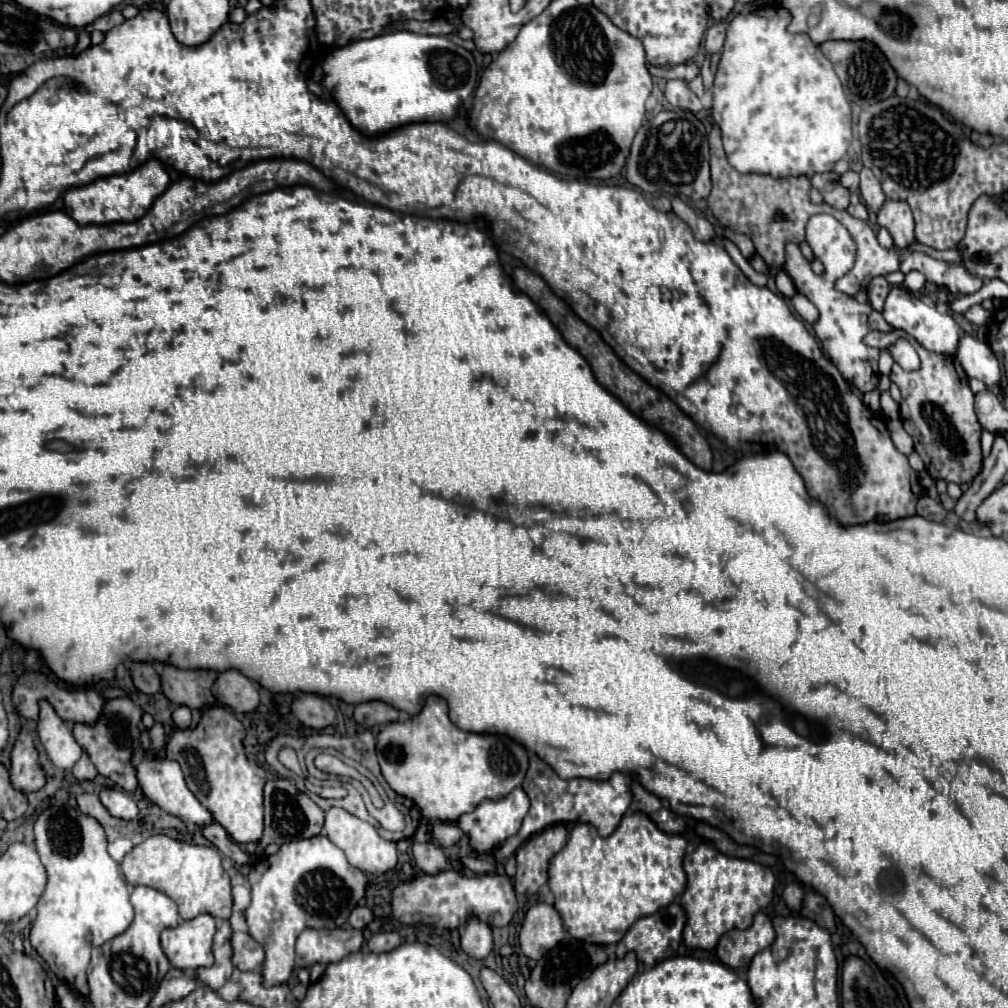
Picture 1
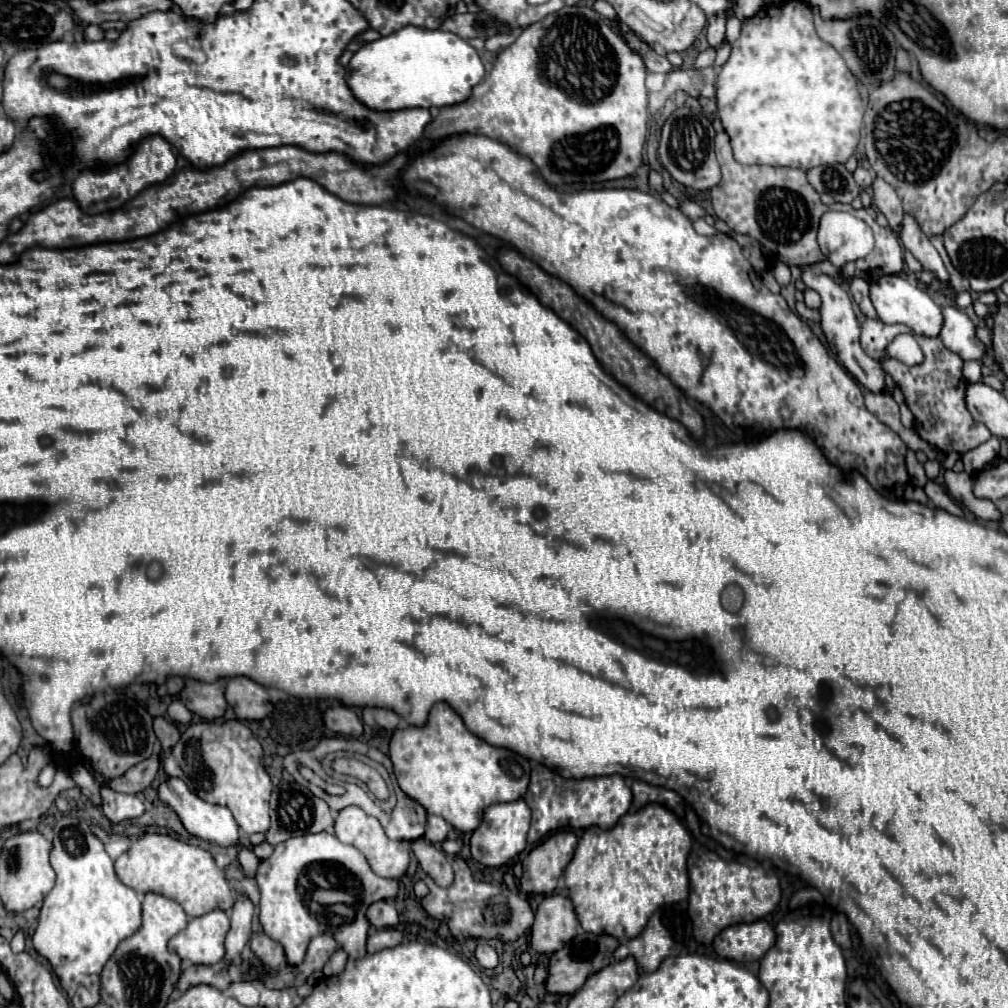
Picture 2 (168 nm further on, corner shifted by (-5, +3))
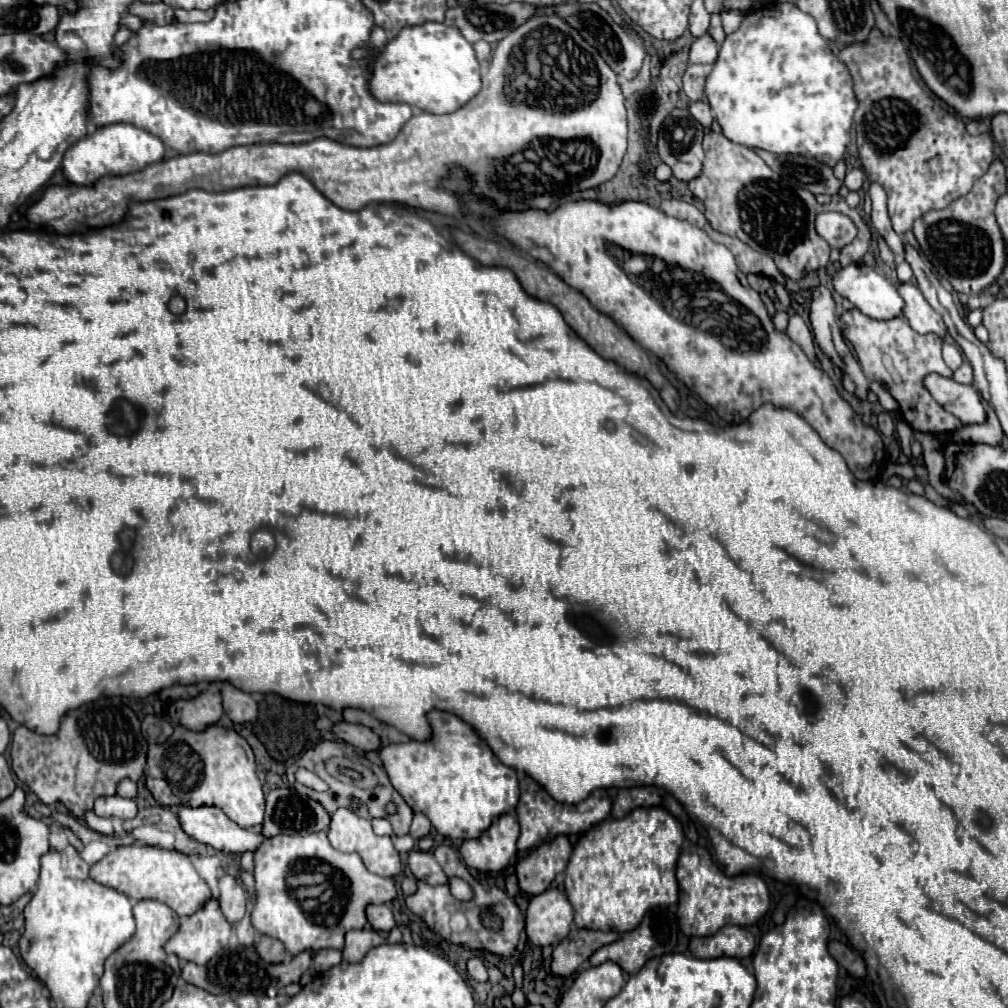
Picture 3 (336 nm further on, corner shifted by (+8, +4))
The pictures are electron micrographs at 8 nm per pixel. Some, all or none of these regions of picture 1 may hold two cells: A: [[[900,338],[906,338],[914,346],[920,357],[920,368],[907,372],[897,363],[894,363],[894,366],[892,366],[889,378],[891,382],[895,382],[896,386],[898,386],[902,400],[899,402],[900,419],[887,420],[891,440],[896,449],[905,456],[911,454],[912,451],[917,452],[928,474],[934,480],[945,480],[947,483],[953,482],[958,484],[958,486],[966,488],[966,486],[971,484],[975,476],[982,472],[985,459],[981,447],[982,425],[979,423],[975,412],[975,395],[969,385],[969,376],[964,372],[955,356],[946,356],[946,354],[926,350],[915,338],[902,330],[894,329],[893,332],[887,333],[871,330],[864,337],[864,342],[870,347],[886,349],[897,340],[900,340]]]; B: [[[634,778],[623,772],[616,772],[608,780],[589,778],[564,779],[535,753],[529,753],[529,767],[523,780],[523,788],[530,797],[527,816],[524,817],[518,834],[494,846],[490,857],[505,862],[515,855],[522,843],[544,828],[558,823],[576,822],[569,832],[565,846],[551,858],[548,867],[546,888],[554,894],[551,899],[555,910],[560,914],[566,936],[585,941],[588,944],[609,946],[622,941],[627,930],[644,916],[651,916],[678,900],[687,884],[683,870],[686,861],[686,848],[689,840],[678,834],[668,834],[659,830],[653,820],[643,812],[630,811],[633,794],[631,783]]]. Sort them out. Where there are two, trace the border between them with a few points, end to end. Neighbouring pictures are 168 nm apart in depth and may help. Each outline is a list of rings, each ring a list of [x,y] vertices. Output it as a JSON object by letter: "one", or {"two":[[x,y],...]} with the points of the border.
{"A":{"two":[[900,418],[905,431],[912,438],[915,450]]},"B":{"two":[[630,811],[621,818],[614,830],[605,836],[599,835],[590,823],[577,823]]}}

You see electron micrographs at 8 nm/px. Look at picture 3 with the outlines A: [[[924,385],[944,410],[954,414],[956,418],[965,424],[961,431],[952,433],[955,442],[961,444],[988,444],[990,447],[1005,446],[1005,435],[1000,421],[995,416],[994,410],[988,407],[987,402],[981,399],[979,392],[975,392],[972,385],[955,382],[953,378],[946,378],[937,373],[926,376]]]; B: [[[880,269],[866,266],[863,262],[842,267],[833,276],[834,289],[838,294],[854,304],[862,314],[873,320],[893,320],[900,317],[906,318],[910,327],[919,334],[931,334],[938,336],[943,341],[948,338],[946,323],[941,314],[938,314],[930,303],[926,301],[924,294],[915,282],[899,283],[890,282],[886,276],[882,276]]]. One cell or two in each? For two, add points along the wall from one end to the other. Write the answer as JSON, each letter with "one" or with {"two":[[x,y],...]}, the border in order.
{"A":{"two":[[982,399],[981,402],[988,418],[984,423],[965,425]]},"B":{"two":[[897,282],[897,290],[905,303],[903,316]]}}

